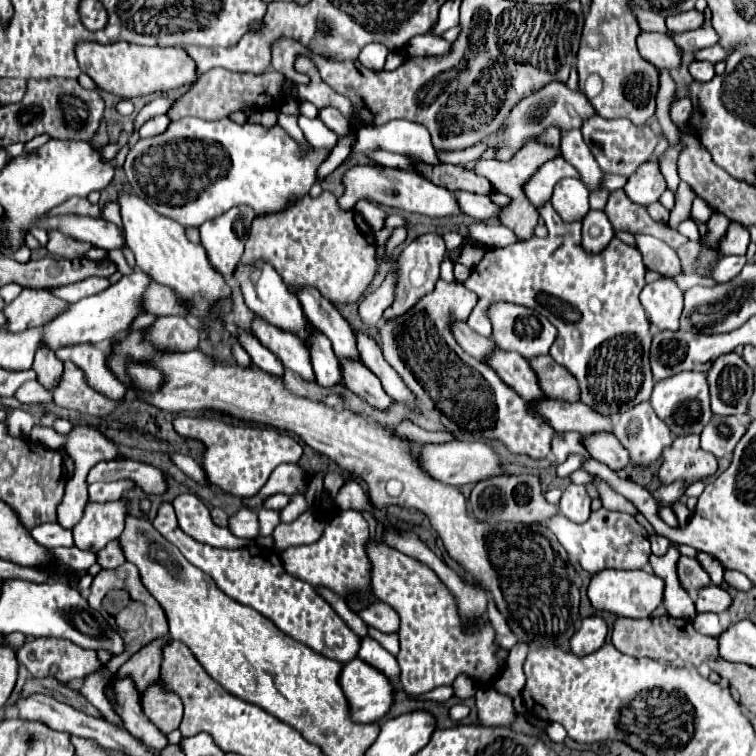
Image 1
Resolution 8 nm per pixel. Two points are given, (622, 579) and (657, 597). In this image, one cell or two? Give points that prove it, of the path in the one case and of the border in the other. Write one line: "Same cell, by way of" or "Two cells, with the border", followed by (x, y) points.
Same cell, by way of (656, 594)

